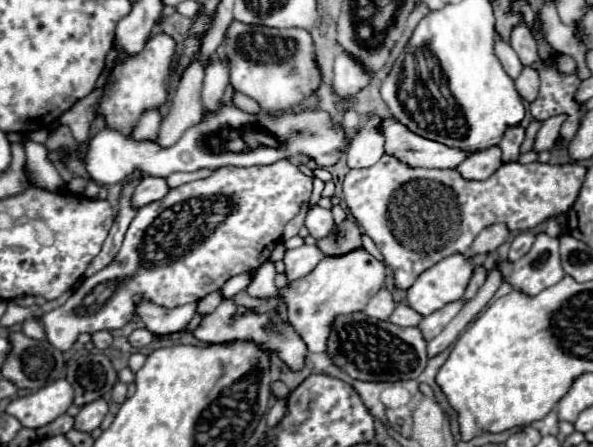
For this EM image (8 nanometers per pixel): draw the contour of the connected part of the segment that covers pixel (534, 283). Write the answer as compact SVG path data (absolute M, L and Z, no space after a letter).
M539 233L529 253L513 263L511 285L527 295L537 295L539 291L559 283L563 277L565 271L559 259L559 239Z

